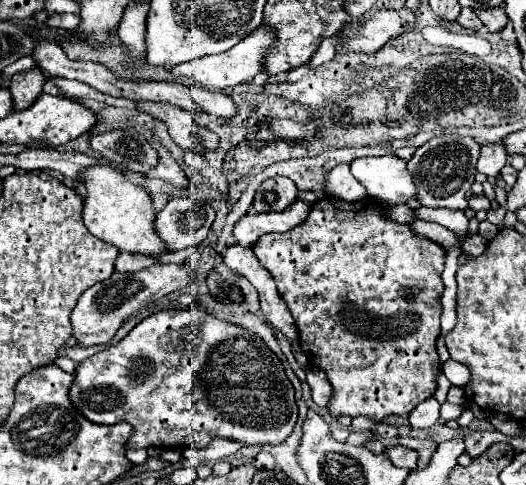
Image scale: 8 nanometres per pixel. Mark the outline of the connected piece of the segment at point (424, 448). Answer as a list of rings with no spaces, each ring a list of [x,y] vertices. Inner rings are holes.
[[[400,438],[400,444],[406,448],[412,448],[418,452],[418,466],[426,468],[426,464],[430,462],[430,456],[434,456],[434,448],[438,446],[432,440],[418,440],[418,438]]]

